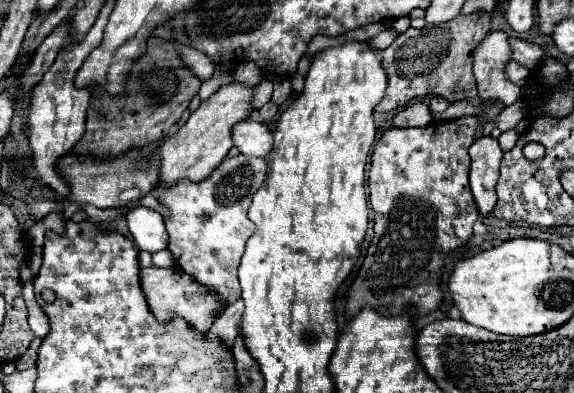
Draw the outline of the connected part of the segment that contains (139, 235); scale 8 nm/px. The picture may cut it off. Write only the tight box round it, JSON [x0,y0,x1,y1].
[127,206,167,252]

